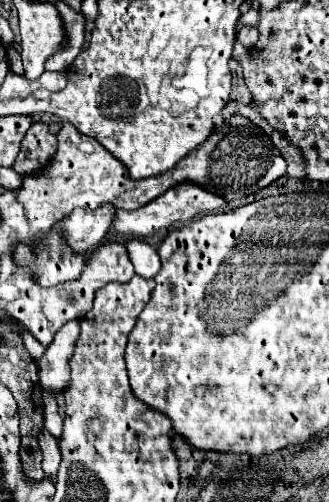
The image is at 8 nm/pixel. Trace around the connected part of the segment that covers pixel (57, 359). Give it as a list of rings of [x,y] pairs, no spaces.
[[[79,320],[65,324],[57,334],[53,344],[45,350],[39,364],[39,380],[43,390],[51,394],[61,394],[69,386],[69,356],[73,356],[73,344],[79,336]]]

